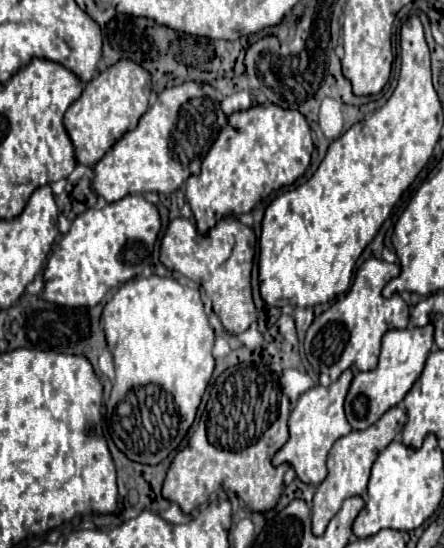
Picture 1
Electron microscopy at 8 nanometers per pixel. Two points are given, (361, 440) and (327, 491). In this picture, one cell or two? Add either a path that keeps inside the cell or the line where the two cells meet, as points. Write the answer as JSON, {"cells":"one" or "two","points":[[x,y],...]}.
{"cells":"one","points":[[344,448]]}

